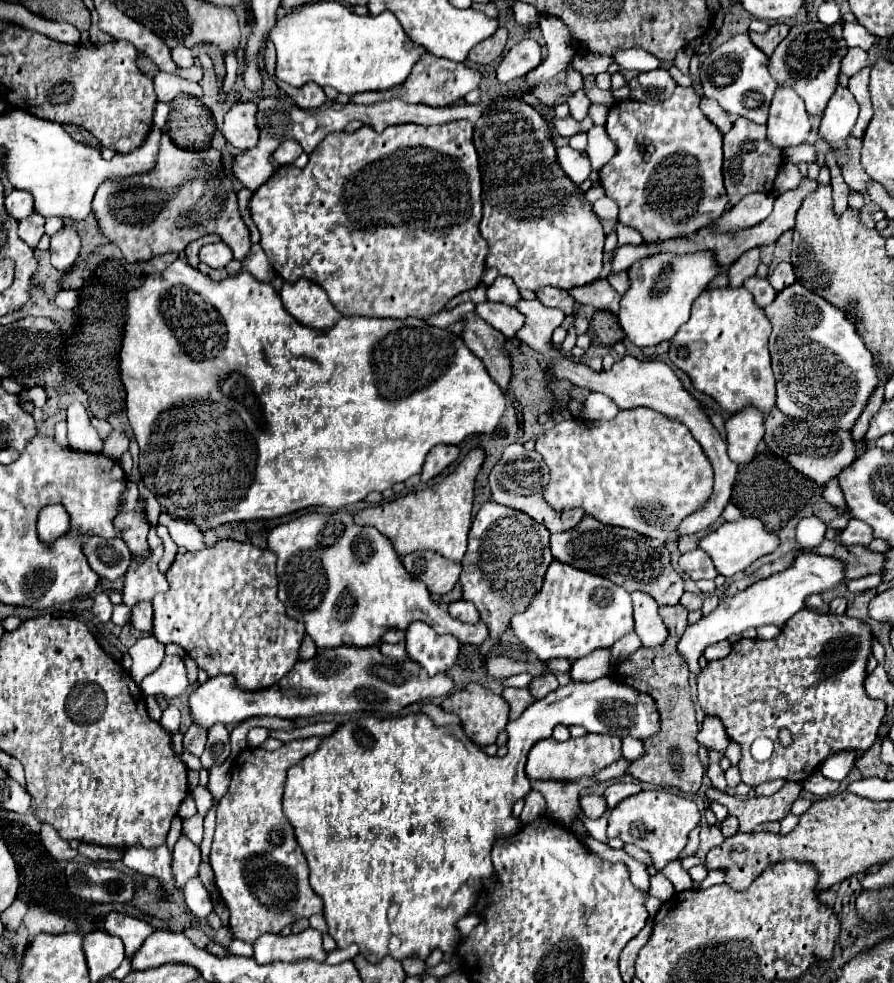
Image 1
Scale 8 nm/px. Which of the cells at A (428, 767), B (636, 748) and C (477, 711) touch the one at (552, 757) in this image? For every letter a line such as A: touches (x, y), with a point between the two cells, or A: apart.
A: touches (527, 754)
B: touches (622, 747)
C: apart

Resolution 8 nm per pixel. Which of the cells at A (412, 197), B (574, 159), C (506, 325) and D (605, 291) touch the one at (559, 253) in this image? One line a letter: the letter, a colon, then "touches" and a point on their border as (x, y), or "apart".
A: touches (481, 197)
B: touches (564, 169)
C: apart
D: touches (583, 285)

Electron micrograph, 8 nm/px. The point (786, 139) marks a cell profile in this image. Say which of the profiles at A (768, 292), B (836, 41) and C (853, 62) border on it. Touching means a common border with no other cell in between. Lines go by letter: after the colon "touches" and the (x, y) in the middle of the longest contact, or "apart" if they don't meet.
A: apart
B: touches (797, 95)
C: apart

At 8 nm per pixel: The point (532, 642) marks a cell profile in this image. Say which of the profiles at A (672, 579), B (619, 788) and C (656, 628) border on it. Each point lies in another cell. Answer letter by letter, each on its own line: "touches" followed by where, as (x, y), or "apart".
A: touches (592, 573)
B: apart
C: touches (632, 612)

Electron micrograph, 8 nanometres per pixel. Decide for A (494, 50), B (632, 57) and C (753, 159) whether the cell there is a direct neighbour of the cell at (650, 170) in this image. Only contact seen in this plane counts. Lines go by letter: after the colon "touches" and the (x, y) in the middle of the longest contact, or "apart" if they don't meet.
A: apart
B: apart
C: touches (722, 171)

